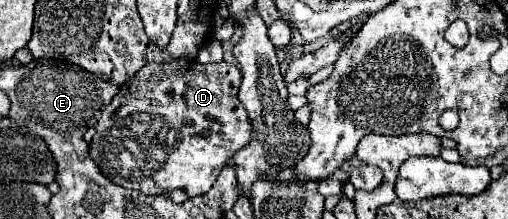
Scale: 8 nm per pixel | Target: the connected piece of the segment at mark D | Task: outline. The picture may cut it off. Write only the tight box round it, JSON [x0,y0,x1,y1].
[89,59,251,203]

